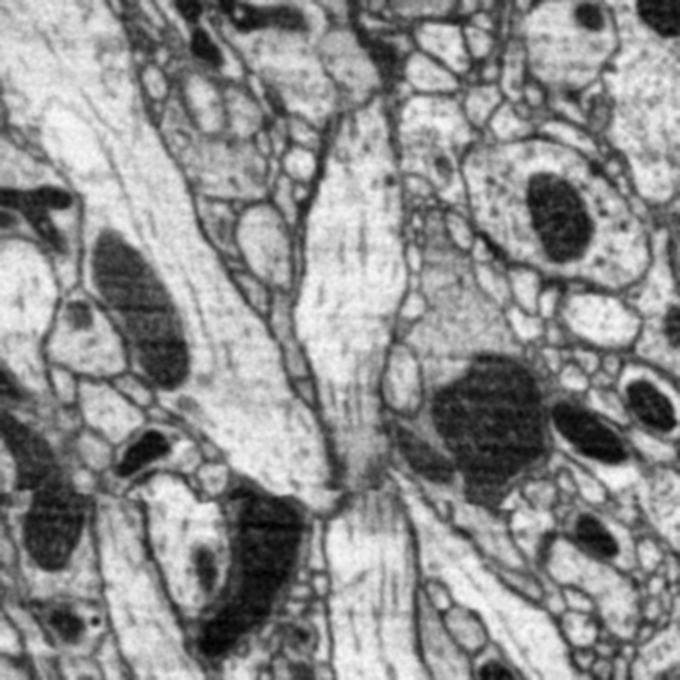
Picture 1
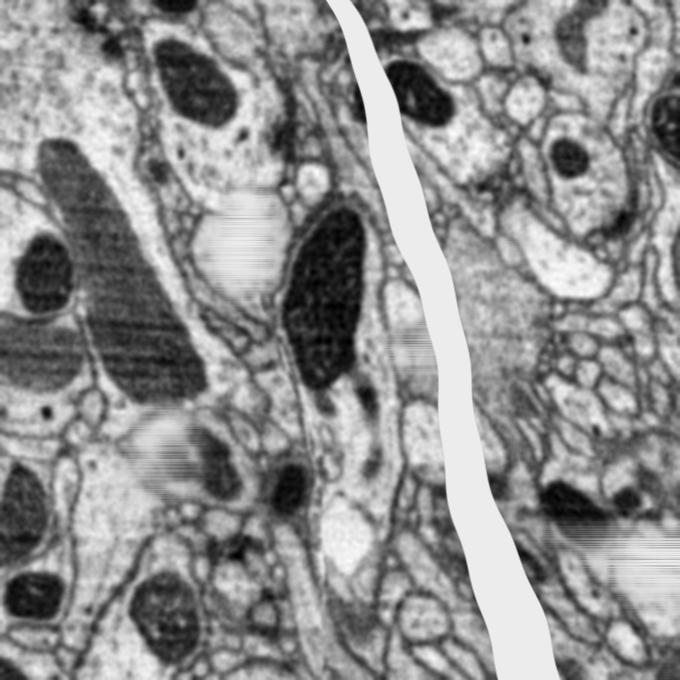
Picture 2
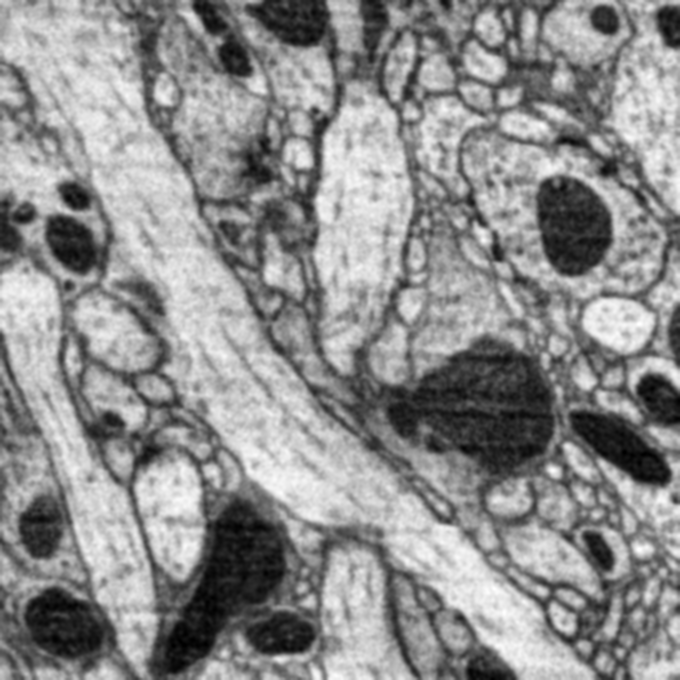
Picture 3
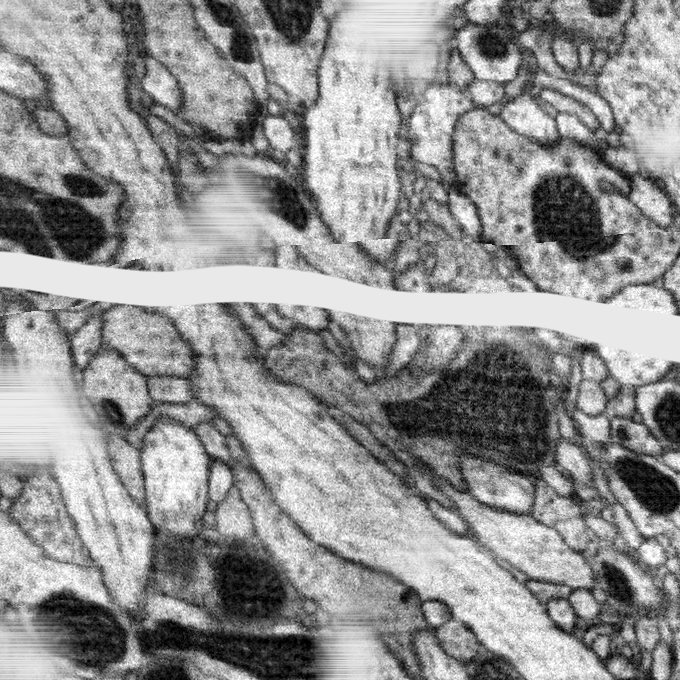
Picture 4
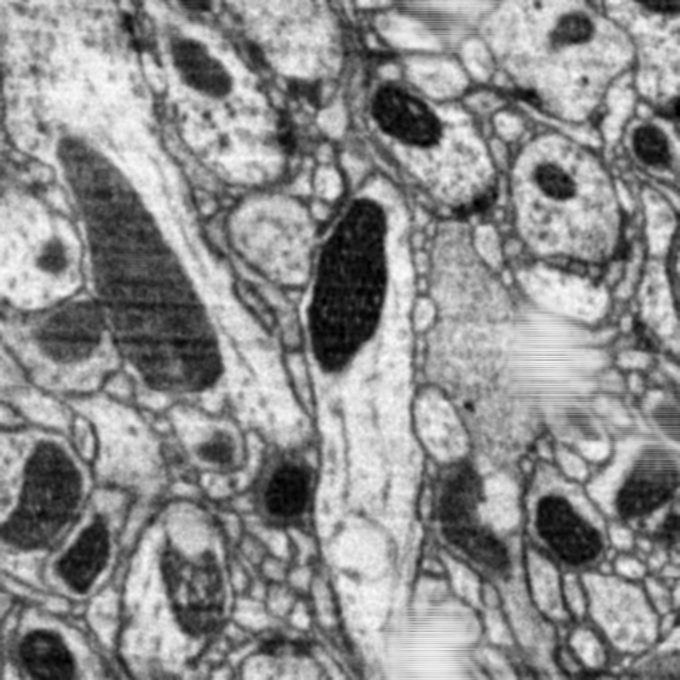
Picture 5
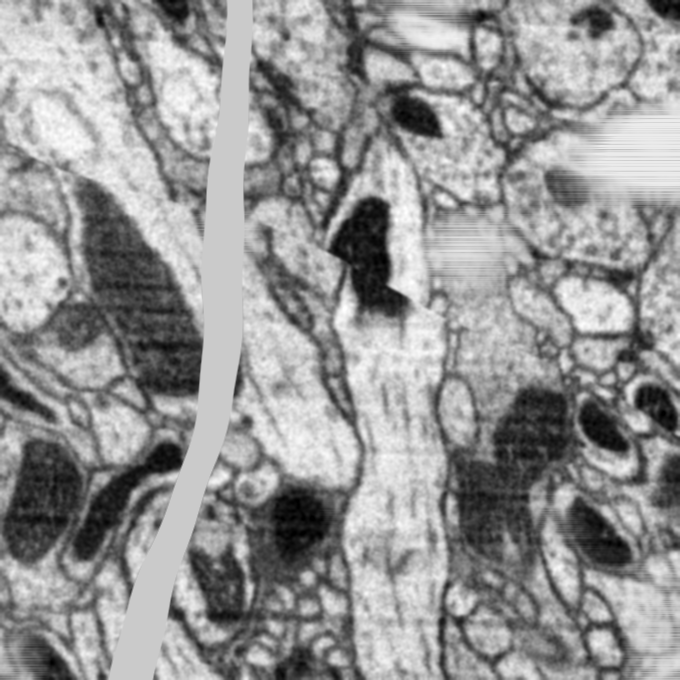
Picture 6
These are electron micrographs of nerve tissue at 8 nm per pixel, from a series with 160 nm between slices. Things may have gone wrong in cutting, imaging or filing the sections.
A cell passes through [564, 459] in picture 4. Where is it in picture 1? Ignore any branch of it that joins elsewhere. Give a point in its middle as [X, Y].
[595, 493]

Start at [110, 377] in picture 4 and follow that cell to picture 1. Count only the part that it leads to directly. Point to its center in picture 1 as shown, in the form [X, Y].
[108, 410]

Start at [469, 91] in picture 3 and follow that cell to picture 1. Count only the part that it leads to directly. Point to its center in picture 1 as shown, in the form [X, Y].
[481, 101]

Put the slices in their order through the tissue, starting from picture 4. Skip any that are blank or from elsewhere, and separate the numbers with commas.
4, 3, 1, 6, 5, 2

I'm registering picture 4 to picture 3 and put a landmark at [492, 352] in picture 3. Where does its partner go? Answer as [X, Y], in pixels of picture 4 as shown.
[500, 373]

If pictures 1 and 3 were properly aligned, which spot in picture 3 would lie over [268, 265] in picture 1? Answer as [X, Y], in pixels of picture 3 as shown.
[277, 265]

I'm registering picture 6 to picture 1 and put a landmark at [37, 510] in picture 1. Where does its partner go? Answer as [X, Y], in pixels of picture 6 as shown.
[22, 513]

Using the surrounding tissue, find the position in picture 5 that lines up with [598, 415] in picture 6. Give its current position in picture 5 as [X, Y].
[580, 409]

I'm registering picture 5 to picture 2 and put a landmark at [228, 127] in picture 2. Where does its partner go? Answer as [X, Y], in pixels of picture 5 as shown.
[239, 109]

